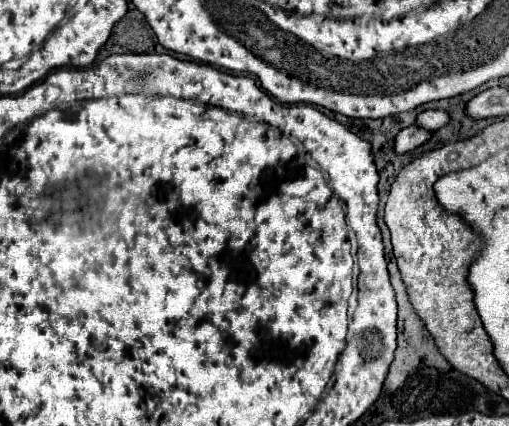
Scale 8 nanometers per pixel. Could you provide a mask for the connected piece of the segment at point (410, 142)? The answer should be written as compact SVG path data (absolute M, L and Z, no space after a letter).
M408 126L408 128L402 128L398 134L396 134L396 138L394 138L394 150L396 152L400 152L400 154L404 154L404 152L408 152L408 150L414 150L414 148L418 148L420 144L424 144L426 140L430 138L430 132L426 132L424 128L420 128L420 126Z

